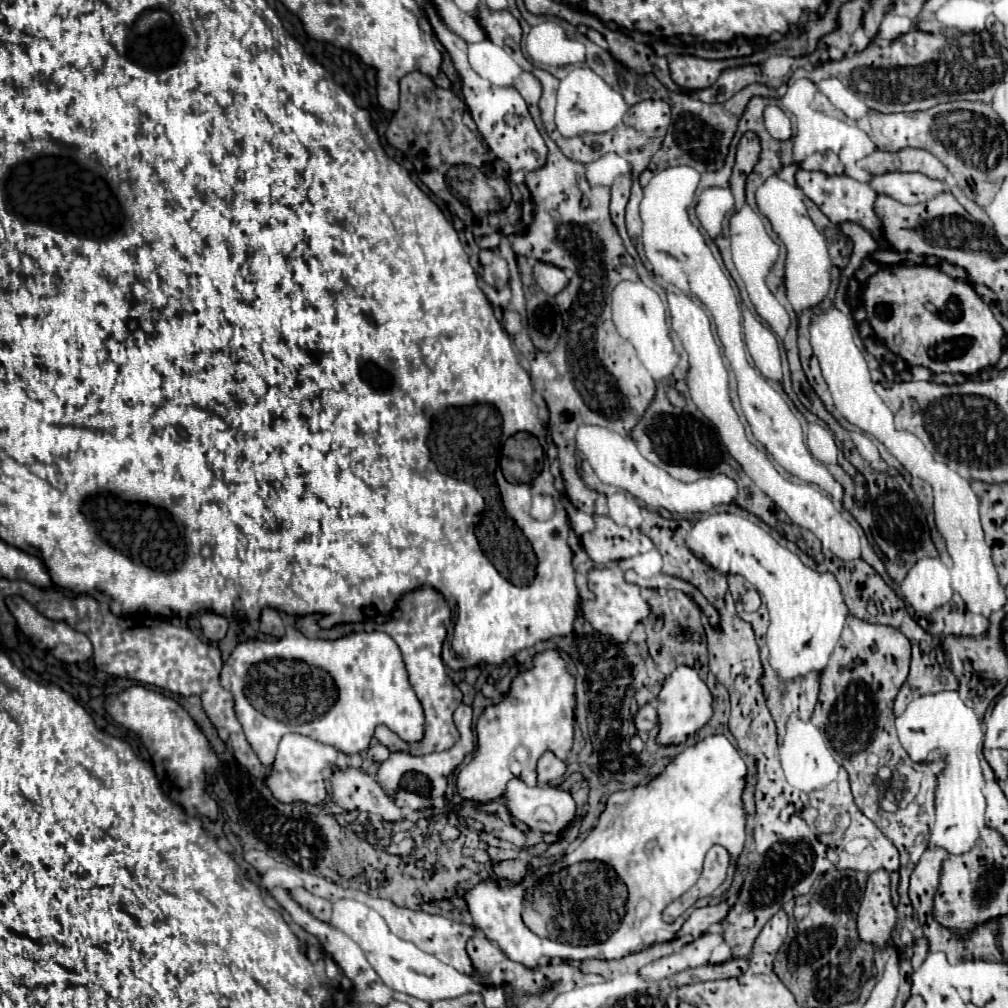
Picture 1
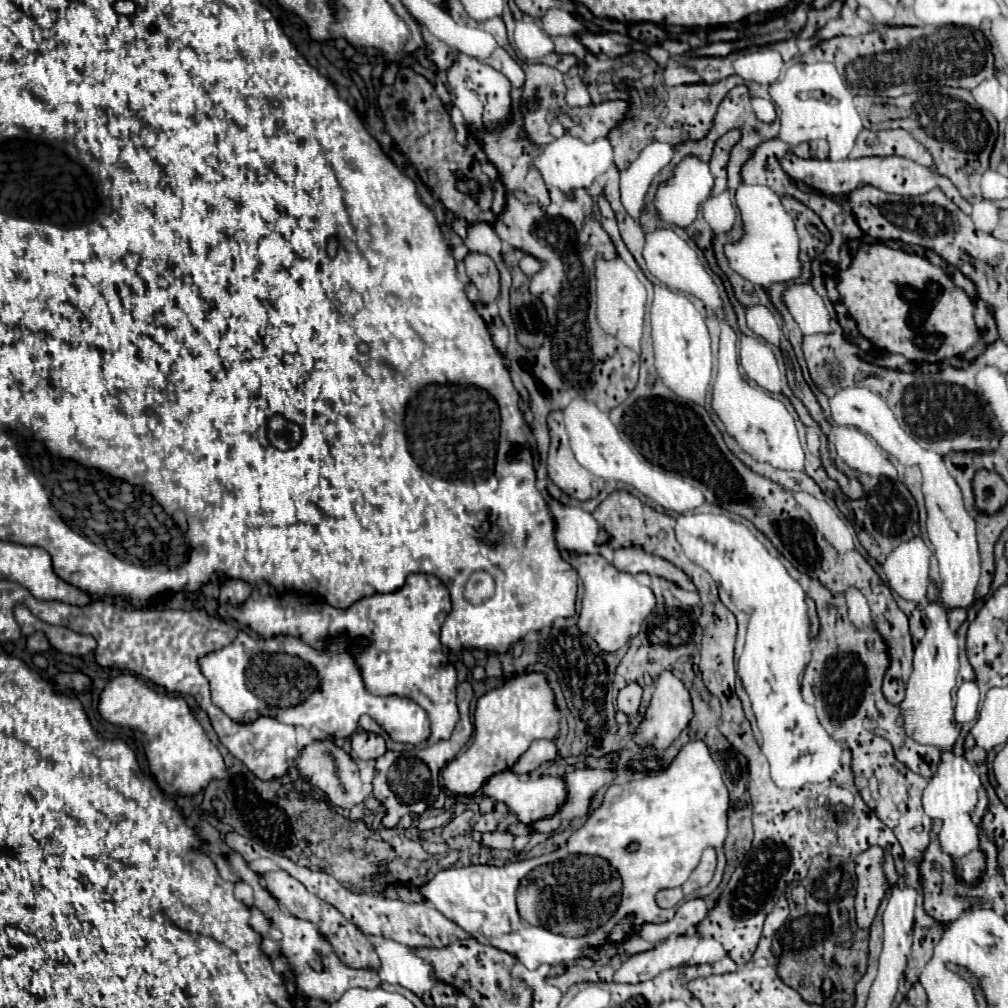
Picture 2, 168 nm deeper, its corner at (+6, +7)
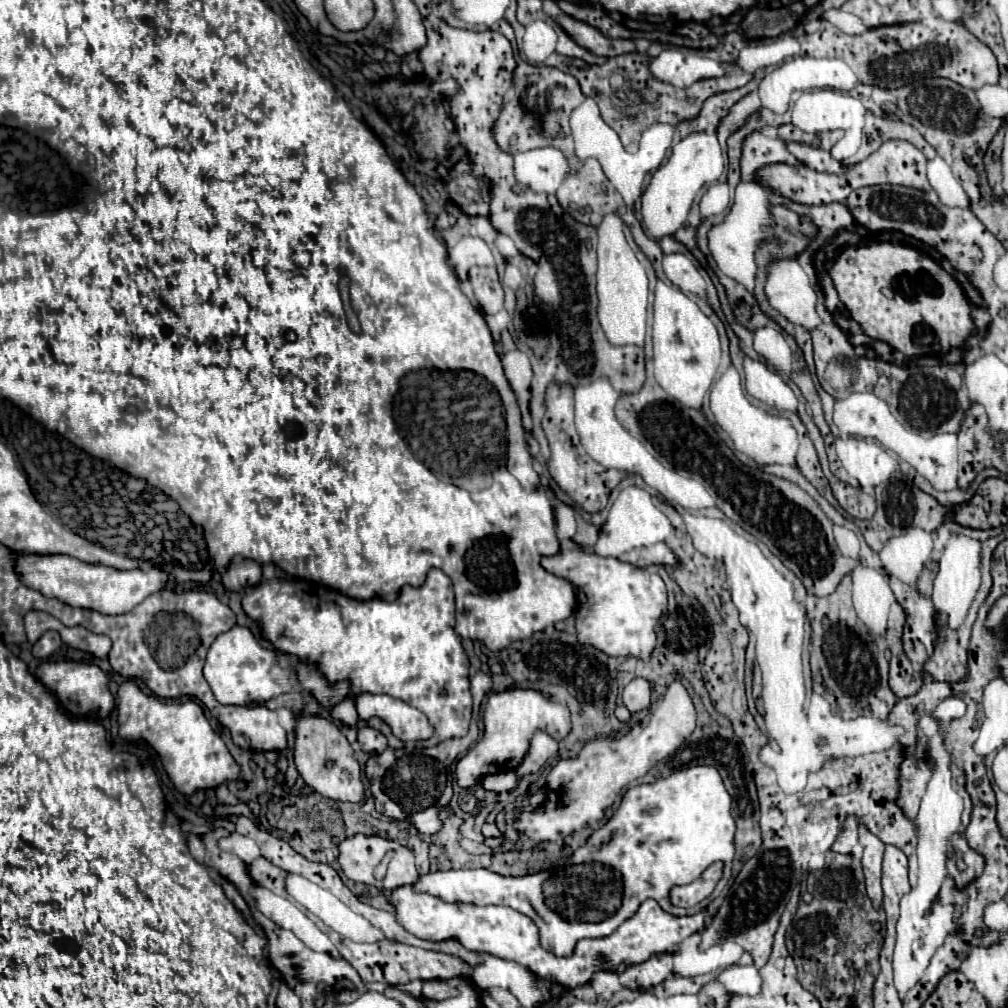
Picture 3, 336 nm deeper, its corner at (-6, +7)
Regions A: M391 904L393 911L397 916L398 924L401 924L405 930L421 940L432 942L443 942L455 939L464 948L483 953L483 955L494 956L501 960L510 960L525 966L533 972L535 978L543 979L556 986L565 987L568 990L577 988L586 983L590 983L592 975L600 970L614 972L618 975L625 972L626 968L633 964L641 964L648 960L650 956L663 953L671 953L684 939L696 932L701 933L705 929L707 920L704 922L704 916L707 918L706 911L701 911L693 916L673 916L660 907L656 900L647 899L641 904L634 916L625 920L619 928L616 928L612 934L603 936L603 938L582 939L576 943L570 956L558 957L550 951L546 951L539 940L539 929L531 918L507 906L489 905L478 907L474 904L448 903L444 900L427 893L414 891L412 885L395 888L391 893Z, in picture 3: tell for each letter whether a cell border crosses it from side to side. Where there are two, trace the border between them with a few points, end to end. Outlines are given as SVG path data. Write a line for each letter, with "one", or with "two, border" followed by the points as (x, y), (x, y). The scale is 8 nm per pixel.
A: one

